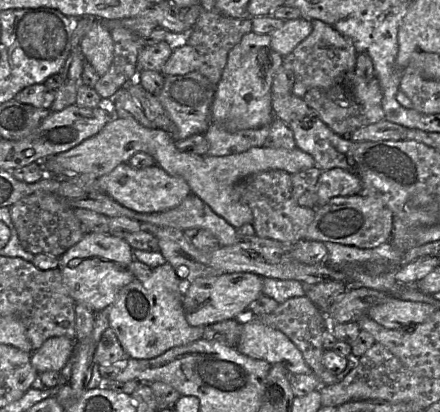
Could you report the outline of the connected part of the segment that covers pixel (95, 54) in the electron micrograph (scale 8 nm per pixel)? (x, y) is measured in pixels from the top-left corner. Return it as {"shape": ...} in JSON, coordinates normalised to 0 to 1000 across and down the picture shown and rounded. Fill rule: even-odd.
{"shape":[[[216,46],[177,117],[227,187],[245,172],[257,146],[259,112],[250,75],[232,49]]]}

